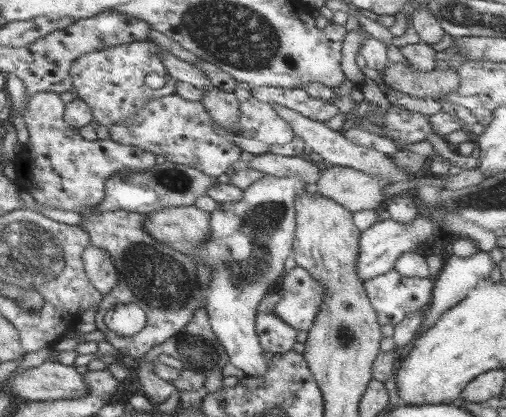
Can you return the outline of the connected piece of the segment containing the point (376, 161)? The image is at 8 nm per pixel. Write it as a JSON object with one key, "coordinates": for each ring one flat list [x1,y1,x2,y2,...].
{"coordinates":[[271,105,271,107,278,111,280,118,283,118,292,127,295,135,302,138,313,153,317,153,322,157,326,165,352,167,352,169,374,175,374,177,388,178,391,183,409,181,415,178,398,170,396,162,392,160,392,155,380,153,368,147,358,146,356,143,346,139,339,131,332,131,325,123,303,117,300,113,288,109,288,107,282,105]]}

